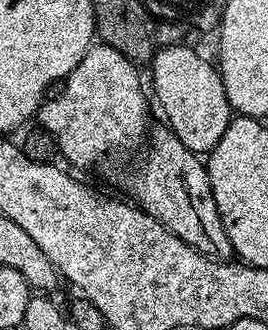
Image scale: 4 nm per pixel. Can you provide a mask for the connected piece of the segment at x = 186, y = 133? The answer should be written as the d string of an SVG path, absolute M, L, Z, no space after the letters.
M173 45L156 49L155 57L149 63L151 82L155 85L153 98L163 109L166 125L194 154L206 155L225 136L233 111L227 102L223 77L214 61L206 62L194 46Z

